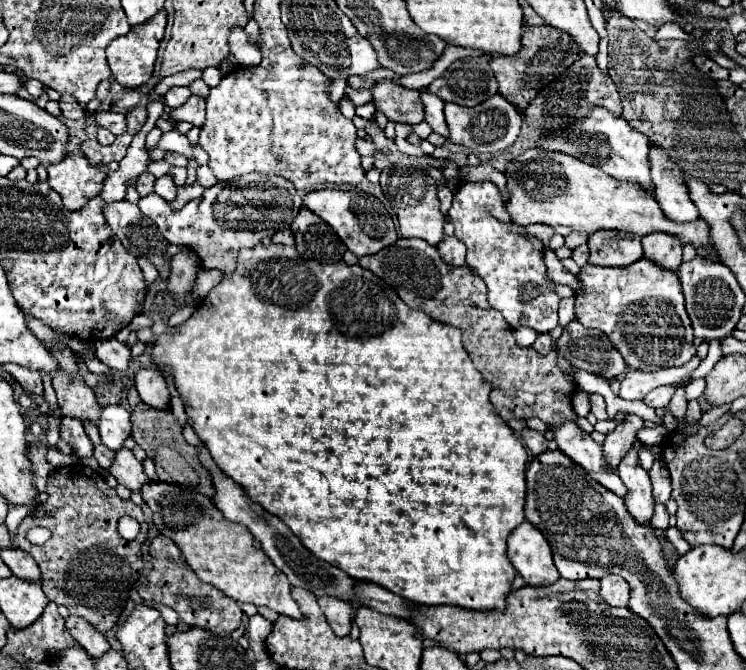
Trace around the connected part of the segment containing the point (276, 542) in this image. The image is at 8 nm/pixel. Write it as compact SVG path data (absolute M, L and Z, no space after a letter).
M204 444L198 446L198 460L200 460L202 466L208 470L210 480L212 480L212 484L214 484L214 496L212 496L214 506L224 514L226 520L244 524L246 528L252 530L252 536L262 542L262 550L270 556L270 560L276 564L276 568L282 570L282 572L288 576L288 580L290 580L292 586L306 588L306 590L314 592L316 596L330 596L330 594L332 594L332 596L336 596L336 598L342 598L342 600L352 602L352 604L358 608L358 602L356 602L356 598L354 598L354 594L352 594L354 580L352 580L346 572L342 572L340 568L336 568L336 566L332 566L332 564L328 564L328 562L322 562L322 560L314 558L312 552L304 548L304 544L300 542L300 538L298 538L278 516L266 512L260 504L252 502L250 496L246 496L244 488L242 488L240 484L236 484L230 476L226 476L226 474L218 468L218 464L212 460L212 456L210 456L210 452L208 452L208 448L206 448Z

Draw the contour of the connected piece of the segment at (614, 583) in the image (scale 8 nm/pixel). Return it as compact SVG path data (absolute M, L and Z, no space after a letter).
M608 574L608 576L600 578L600 596L610 606L628 606L630 586L624 578L620 578L616 574Z

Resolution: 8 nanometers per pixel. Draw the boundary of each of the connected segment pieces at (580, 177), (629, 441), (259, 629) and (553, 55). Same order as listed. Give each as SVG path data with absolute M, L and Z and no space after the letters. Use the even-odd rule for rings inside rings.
M534 148L534 150L538 150L536 158L524 160L524 156L518 156L510 160L504 170L506 190L508 190L506 208L510 212L512 222L522 226L536 224L536 222L548 224L562 236L568 236L570 232L592 234L602 228L626 230L638 236L646 236L652 232L672 232L680 236L682 244L690 242L696 246L696 250L698 248L712 250L708 224L702 218L688 224L670 222L664 216L664 212L658 210L660 206L654 200L654 194L640 192L636 184L624 184L604 174L600 168L580 162L578 158L572 158L564 152L542 150L542 148Z
M628 414L620 422L620 426L616 426L616 430L606 436L602 450L604 450L604 456L606 456L606 464L608 464L606 468L610 472L616 470L616 464L620 464L622 456L626 456L626 452L632 448L640 428L644 428L644 420L638 414Z
M256 614L256 616L250 618L250 628L248 628L248 632L250 632L250 640L262 644L262 642L266 640L266 636L270 634L270 630L272 630L272 622L266 620L264 616Z
M544 24L544 26L526 26L526 30L524 30L522 50L518 54L518 58L524 60L524 72L516 70L516 56L494 56L490 60L490 64L496 74L498 86L500 86L498 92L508 102L516 104L516 108L520 108L520 112L524 112L524 104L528 104L528 100L532 100L532 96L536 96L536 92L540 88L544 88L550 78L560 76L562 70L566 70L570 64L574 64L582 56L584 56L584 52L582 52L582 48L578 48L578 44L574 44L572 36L568 36L566 32L562 32L558 28Z

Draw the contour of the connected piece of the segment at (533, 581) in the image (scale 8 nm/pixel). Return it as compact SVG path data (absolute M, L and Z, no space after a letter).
M530 522L520 524L508 538L508 558L528 586L550 586L560 580L546 538Z

